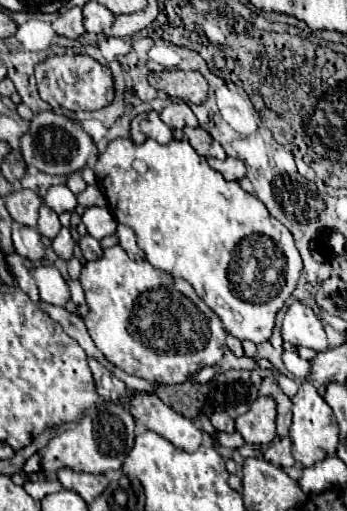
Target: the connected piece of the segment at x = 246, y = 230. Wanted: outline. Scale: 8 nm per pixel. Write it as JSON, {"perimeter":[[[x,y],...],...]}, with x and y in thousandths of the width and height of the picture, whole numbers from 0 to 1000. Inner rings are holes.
{"perimeter":[[[326,272],[285,303],[268,335],[285,366],[308,386],[320,417],[343,436],[372,440],[389,452],[395,479],[418,491],[441,523],[545,550],[562,573],[643,628],[654,652],[695,667],[729,667],[735,675],[775,663],[787,652],[793,616],[844,577],[873,515],[862,491],[844,479],[833,448],[781,425],[769,405],[741,386],[706,378],[683,354],[648,354],[643,342],[614,335],[597,323],[597,311],[568,303],[568,295],[533,272],[493,276],[487,284],[458,284],[447,272],[424,272],[406,284],[383,280],[383,272]],[[389,315],[412,319],[406,335],[389,327]],[[689,476],[723,476],[723,499],[712,495],[695,503],[695,523],[723,519],[723,554],[706,554],[700,569],[660,569],[654,538],[671,507],[689,499]]]}

